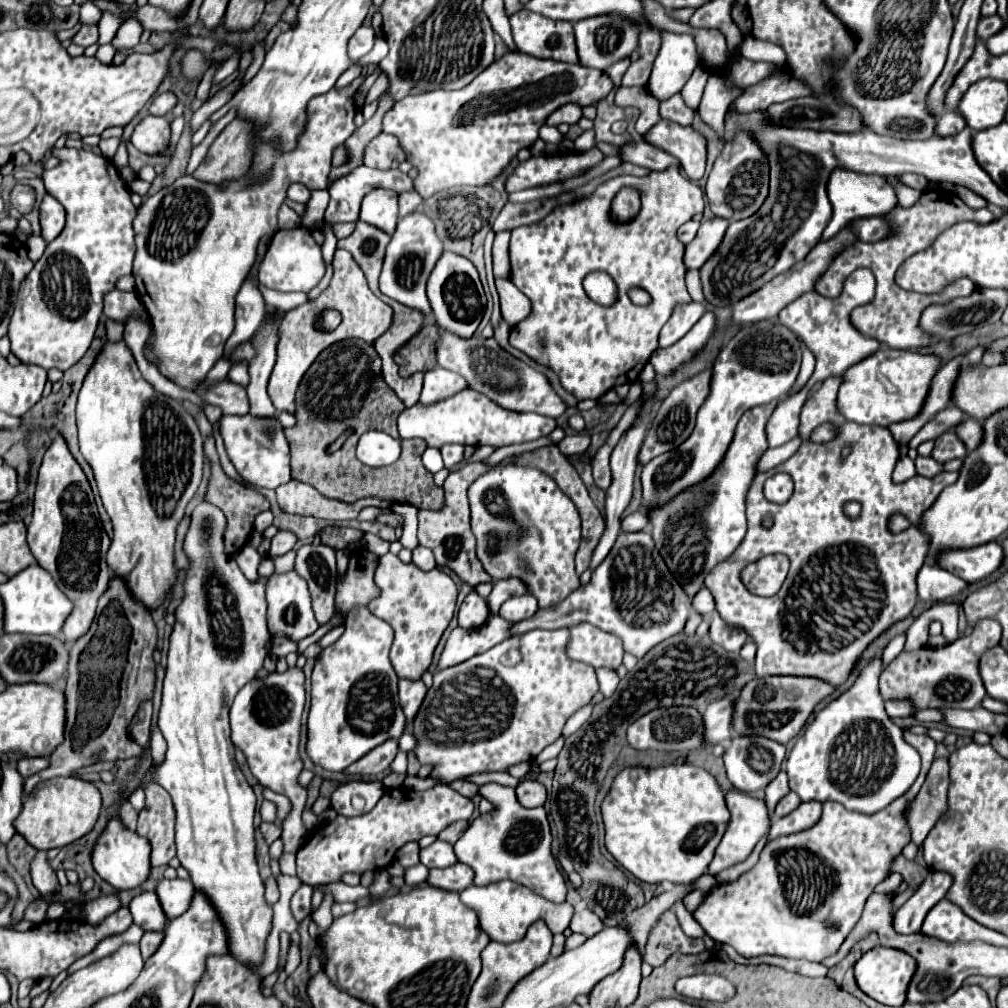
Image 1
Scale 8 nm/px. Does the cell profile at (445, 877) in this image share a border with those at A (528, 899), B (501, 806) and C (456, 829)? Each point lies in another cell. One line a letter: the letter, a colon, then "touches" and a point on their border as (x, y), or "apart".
A: touches (466, 887)
B: touches (470, 867)
C: apart

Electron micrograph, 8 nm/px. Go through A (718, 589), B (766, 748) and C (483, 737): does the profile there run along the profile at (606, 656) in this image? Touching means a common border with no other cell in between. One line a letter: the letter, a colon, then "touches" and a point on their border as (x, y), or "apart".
A: apart
B: apart
C: touches (573, 659)

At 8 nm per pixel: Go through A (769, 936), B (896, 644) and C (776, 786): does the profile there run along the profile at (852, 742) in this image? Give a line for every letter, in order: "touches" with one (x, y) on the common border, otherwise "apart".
A: touches (893, 799)
B: touches (881, 663)
C: touches (788, 780)

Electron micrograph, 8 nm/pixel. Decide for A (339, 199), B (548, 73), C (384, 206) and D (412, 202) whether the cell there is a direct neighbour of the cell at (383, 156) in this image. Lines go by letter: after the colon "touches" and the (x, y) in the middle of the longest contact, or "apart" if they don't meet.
A: touches (379, 170)
B: touches (397, 140)
C: apart
D: apart

